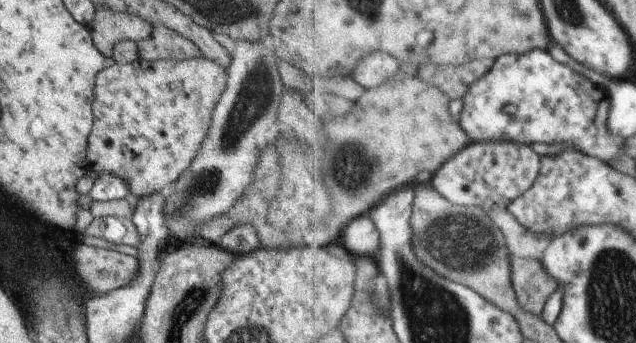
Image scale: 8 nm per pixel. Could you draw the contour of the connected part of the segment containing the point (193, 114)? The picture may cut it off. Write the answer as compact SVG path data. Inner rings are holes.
M200 53L183 60L136 59L127 64L109 61L96 74L93 87L93 124L86 146L90 169L96 174L108 172L120 176L129 187L127 200L132 207L142 194L159 192L165 184L176 181L205 141L213 109L224 91L226 80L225 69Z

